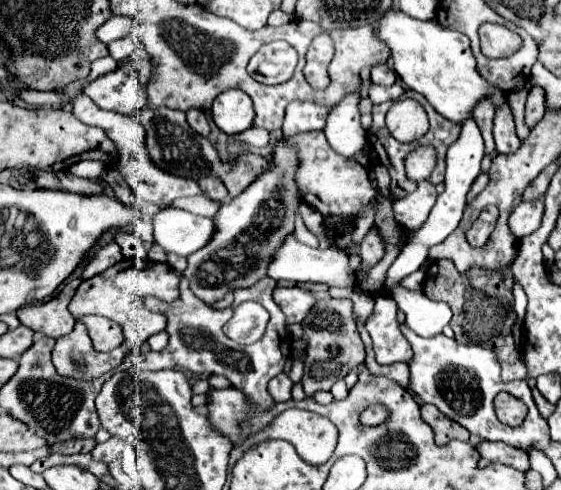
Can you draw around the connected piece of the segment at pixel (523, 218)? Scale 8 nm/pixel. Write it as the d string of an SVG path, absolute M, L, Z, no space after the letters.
M542 199L540 201L522 201L514 213L510 215L510 231L522 239L526 235L530 235L532 231L536 231L542 223L542 215L544 215L544 205Z

